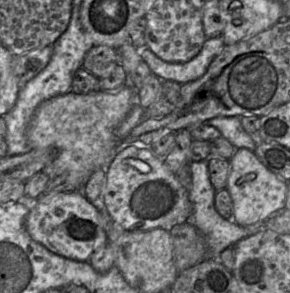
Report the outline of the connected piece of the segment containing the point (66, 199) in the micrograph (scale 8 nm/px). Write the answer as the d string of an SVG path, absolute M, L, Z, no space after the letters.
M82 191L41 195L26 218L30 237L51 252L76 261L89 262L91 255L107 243L103 218Z

